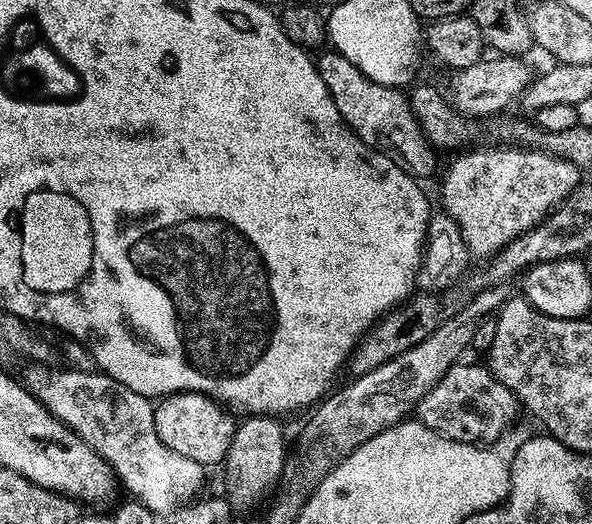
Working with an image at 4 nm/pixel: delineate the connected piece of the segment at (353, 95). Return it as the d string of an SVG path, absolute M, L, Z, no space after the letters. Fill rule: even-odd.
M335 50L321 51L316 69L322 82L326 82L326 90L330 90L330 98L334 98L334 106L338 106L338 114L342 114L348 127L362 138L362 142L391 156L413 178L428 176L435 170L437 149L428 141L412 109L411 99L401 89L367 79L354 62Z

